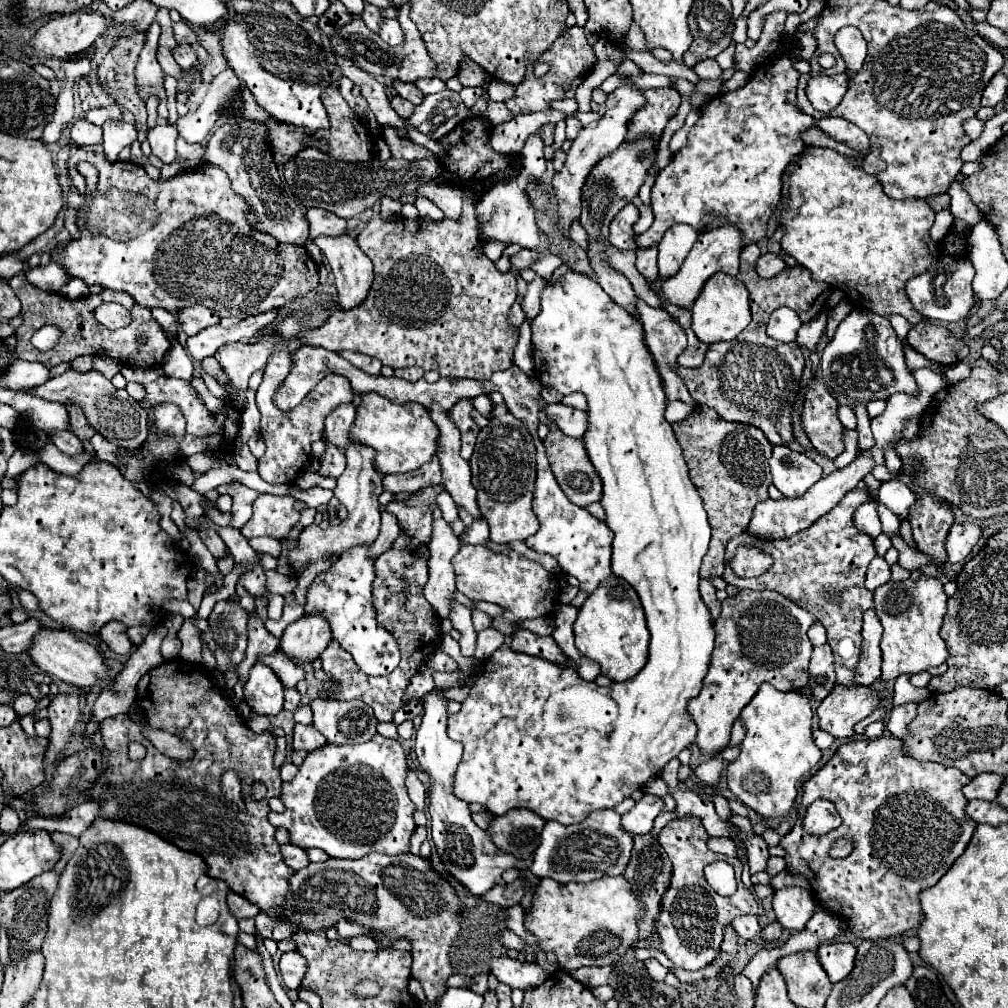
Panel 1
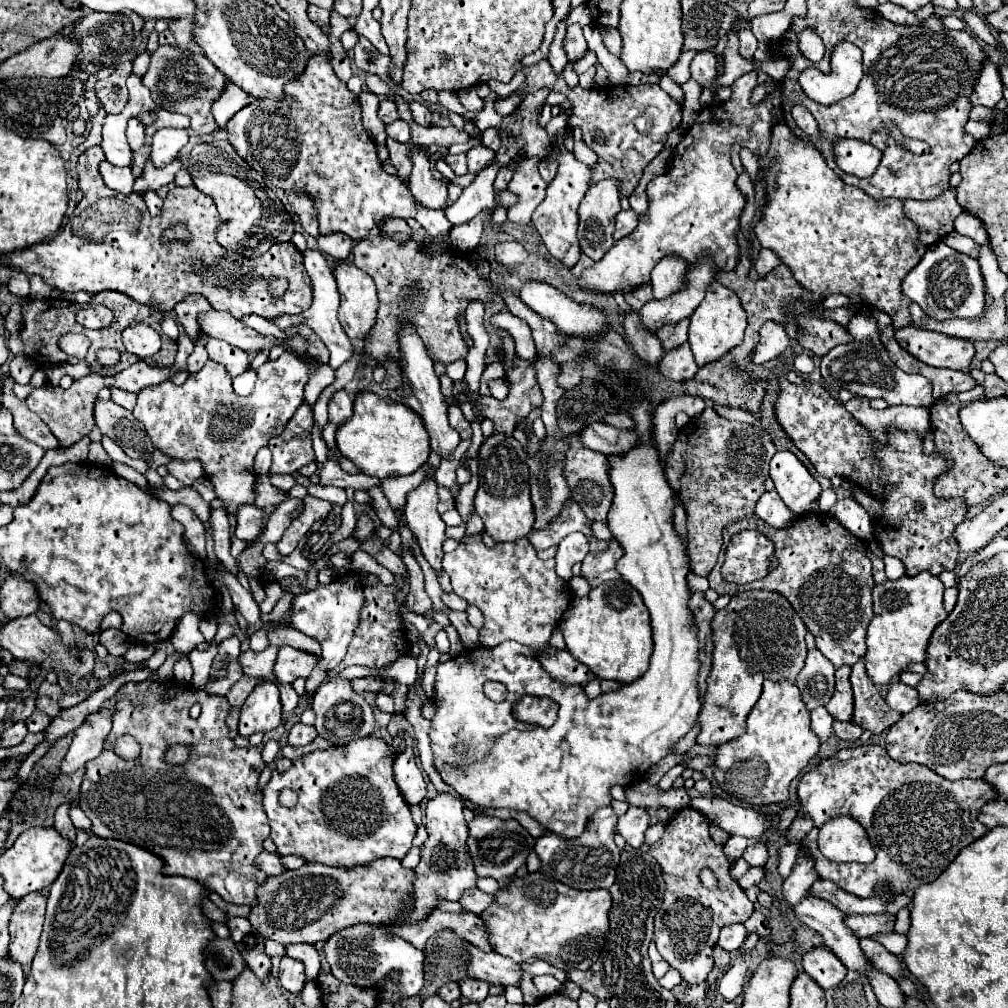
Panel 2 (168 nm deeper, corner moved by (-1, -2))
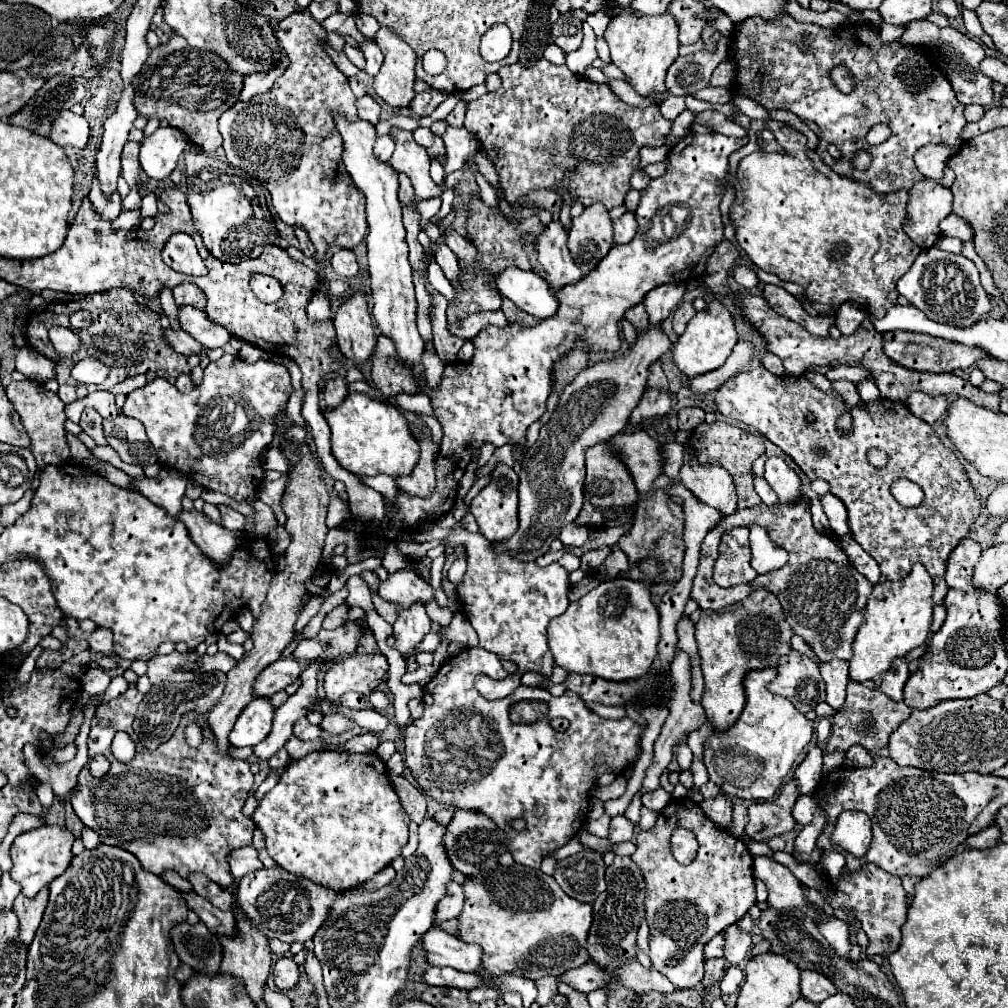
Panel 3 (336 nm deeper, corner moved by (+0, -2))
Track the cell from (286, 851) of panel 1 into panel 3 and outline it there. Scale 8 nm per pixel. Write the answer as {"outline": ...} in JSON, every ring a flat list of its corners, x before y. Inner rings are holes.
{"outline":[[254,846,236,848,236,852,230,852,228,864,230,864,230,872,232,872,234,880,240,880,242,876,262,868,262,862,258,860,258,850]]}

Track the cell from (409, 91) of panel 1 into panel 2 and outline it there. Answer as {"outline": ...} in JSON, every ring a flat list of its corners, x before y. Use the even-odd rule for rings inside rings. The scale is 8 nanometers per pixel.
{"outline":[[417,100,411,102,409,106,411,106,411,112,413,112,413,120,415,120,417,124,421,124,421,126,429,126,429,122,431,122,429,106,425,106,425,104,417,102]]}

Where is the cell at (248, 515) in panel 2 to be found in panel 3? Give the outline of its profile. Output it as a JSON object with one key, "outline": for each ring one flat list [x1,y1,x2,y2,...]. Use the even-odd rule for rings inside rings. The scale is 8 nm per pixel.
{"outline":[[220,504,218,510,220,510,220,516,222,516,222,526,224,526,224,528,234,530,234,532,242,532,242,530,244,530,246,518,244,518,238,510,234,510,234,508,230,508,230,506,224,506,224,504]]}

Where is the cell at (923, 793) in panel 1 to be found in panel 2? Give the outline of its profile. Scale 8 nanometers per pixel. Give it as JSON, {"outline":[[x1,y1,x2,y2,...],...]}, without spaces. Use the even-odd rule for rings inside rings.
{"outline":[[879,744,843,748,829,756,799,780,797,794,799,814,811,816,815,822,799,846,813,856,819,878,835,882,857,898,871,898,877,888,911,898,915,888,937,880,965,846,987,832,977,820,977,812,995,798,985,780,945,780,927,766,893,760],[835,816,851,816,865,828,877,854,871,864,835,864,819,852,819,828]]}

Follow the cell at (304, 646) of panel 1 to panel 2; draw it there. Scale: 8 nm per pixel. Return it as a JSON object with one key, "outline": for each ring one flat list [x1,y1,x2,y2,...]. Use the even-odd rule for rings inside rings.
{"outline":[[281,646,277,662,275,662,275,676,279,684,291,684,295,678,307,678,311,668,315,668,319,656,311,656,307,652,299,652,299,648]]}

